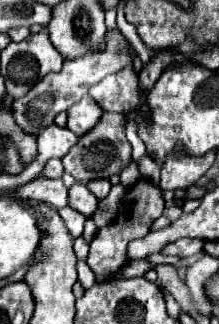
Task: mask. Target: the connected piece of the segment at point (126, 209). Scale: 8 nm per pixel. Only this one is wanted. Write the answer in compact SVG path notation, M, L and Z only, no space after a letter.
M139 179L131 189L127 189L115 221L109 223L107 227L99 229L95 239L91 241L87 265L93 269L97 281L103 281L107 275L111 275L111 271L119 271L119 267L123 267L123 263L127 263L127 255L125 255L127 243L131 239L145 237L151 229L151 223L163 213L163 207L165 207L165 201L161 197L159 187L153 181Z

